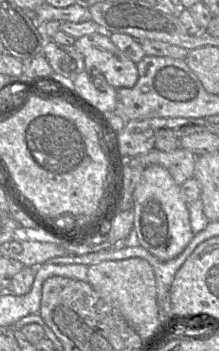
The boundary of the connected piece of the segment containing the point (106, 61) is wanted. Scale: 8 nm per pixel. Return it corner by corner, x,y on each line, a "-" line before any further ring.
100,33
84,35
73,45
83,56
85,71
91,76
104,78
116,89
132,88
137,83
137,64
121,52
108,36

